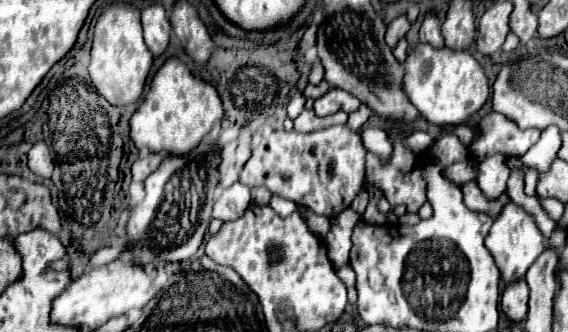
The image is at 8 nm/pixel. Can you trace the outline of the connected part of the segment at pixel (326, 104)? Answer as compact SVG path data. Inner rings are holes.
M330 89L322 99L314 101L314 113L318 117L328 117L334 115L338 111L358 111L362 103L358 103L358 99L354 99L354 95L350 95L348 91L338 91L338 89Z

